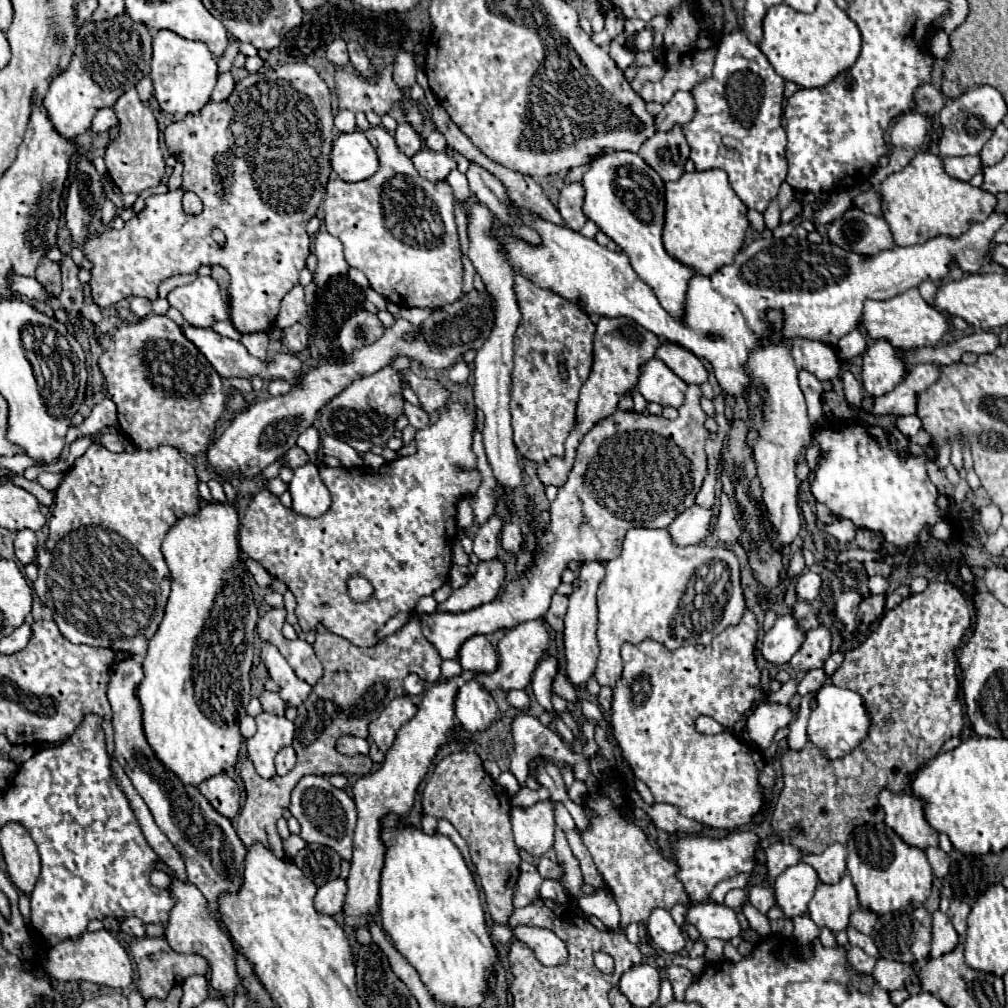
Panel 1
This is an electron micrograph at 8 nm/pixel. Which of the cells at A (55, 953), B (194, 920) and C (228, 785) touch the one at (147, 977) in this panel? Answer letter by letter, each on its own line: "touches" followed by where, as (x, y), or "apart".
A: touches (131, 960)
B: touches (188, 953)
C: apart

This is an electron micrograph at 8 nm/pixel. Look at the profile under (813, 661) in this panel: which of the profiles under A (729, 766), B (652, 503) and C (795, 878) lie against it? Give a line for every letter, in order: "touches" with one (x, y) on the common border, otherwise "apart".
A: apart
B: apart
C: apart

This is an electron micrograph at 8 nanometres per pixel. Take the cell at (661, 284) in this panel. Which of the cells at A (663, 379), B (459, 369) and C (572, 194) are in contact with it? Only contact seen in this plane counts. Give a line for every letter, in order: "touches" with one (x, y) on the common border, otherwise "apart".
A: apart
B: apart
C: touches (583, 200)

